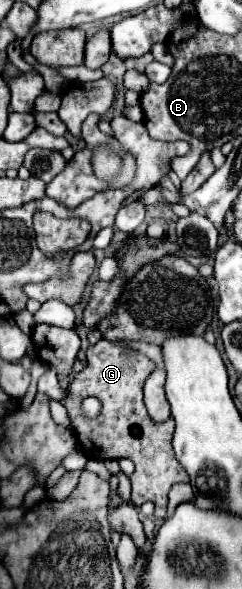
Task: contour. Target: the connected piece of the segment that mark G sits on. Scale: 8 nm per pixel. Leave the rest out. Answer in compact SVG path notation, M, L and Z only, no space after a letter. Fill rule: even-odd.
M102 341L86 351L88 367L82 369L66 387L66 397L62 405L68 409L72 429L76 431L80 449L90 459L122 459L128 457L134 461L136 469L130 477L132 481L132 505L140 507L146 501L156 505L156 517L166 515L168 491L176 483L188 483L188 475L182 465L176 461L172 451L172 433L174 421L154 423L146 413L142 401L142 385L146 377L156 369L144 353L128 349L116 341ZM84 397L96 397L102 403L102 413L94 421L80 419L80 403Z

